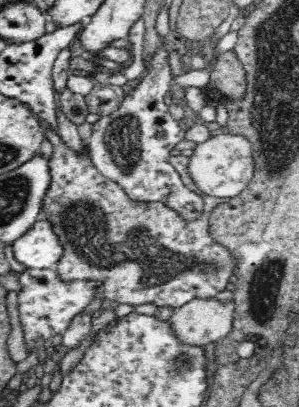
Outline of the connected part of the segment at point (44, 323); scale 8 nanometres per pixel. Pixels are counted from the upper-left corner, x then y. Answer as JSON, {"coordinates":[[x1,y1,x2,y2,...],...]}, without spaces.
{"coordinates":[[55,268,26,269,18,275,18,280,21,284,21,291,17,293,18,310,28,352,33,350,29,344,33,344,36,338,49,340,53,336,61,335,71,324,71,320,89,306,97,288,102,285,98,280,66,282,59,278]]}

